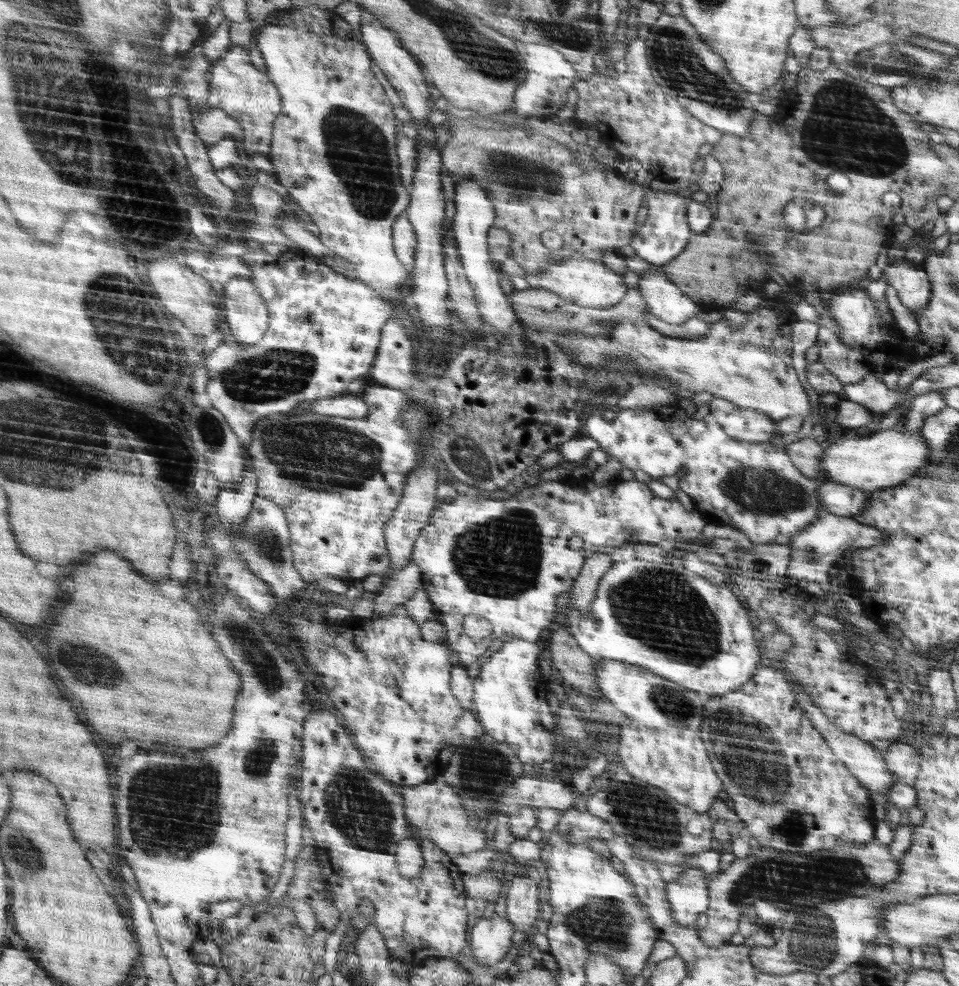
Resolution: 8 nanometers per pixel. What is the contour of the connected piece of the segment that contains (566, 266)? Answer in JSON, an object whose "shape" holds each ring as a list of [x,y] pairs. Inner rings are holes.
{"shape":[[[580,253],[565,258],[564,262],[552,263],[539,273],[526,274],[525,279],[532,289],[546,289],[568,302],[590,308],[610,308],[618,304],[627,293],[622,275],[606,267],[602,261],[590,260]]]}

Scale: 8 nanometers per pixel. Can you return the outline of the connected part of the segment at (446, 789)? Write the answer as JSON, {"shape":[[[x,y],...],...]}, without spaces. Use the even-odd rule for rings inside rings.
{"shape":[[[442,776],[423,785],[402,787],[401,794],[406,804],[407,821],[411,823],[411,833],[398,846],[399,870],[404,878],[414,879],[422,871],[424,860],[420,839],[430,839],[452,859],[487,849],[487,836],[482,827],[477,828],[475,814],[465,809],[458,794],[443,781]]]}

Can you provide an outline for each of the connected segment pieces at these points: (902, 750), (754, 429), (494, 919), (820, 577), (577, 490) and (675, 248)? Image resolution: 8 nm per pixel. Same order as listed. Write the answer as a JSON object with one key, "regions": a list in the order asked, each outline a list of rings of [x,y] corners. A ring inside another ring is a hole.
{"regions":[[[[892,743],[883,755],[887,769],[897,776],[898,781],[904,781],[913,786],[919,771],[920,752],[907,743]]],[[[715,397],[714,400],[709,402],[711,416],[716,418],[716,422],[720,424],[720,427],[724,428],[728,436],[732,439],[743,441],[743,442],[770,442],[774,443],[779,436],[776,432],[778,422],[772,421],[772,419],[756,409],[740,409],[734,405],[734,403]]],[[[493,914],[491,918],[477,920],[469,946],[478,966],[494,966],[500,962],[511,949],[511,936],[515,931],[508,916],[501,918]]],[[[821,514],[806,529],[802,529],[799,533],[793,534],[791,541],[787,546],[791,550],[791,557],[788,561],[787,574],[792,578],[800,578],[800,580],[808,580],[808,582],[818,582],[827,586],[829,577],[827,576],[831,570],[836,558],[844,555],[848,550],[867,549],[880,543],[885,543],[887,536],[881,534],[877,528],[860,524],[848,516],[836,516],[832,514]]],[[[617,476],[614,480],[608,481],[606,485],[595,485],[592,479],[581,479],[580,477],[573,478],[571,481],[563,481],[559,478],[558,481],[539,481],[535,486],[530,486],[518,493],[518,496],[508,498],[507,500],[484,500],[479,498],[469,498],[468,496],[459,496],[458,498],[444,502],[444,506],[438,506],[438,512],[431,515],[430,524],[426,526],[420,533],[418,540],[415,542],[413,549],[412,562],[423,572],[423,586],[428,591],[430,602],[434,610],[434,618],[440,621],[447,630],[448,644],[452,650],[459,654],[461,665],[470,665],[472,662],[477,662],[481,654],[485,653],[490,643],[495,639],[510,640],[513,638],[521,638],[526,642],[538,642],[541,640],[540,636],[546,632],[546,628],[550,628],[554,624],[556,618],[556,594],[562,592],[570,592],[574,581],[581,573],[581,568],[584,566],[586,557],[591,557],[596,553],[603,552],[604,554],[611,554],[616,546],[632,542],[638,543],[658,544],[662,540],[670,540],[674,543],[679,543],[682,547],[690,547],[693,538],[704,538],[704,526],[708,526],[708,519],[698,514],[698,510],[694,510],[693,506],[689,504],[684,498],[674,498],[671,500],[664,500],[660,498],[660,494],[656,494],[656,490],[652,490],[652,486],[648,486],[644,482],[635,480],[625,481]],[[572,536],[580,536],[584,545],[580,550],[573,550],[568,547],[568,540]],[[467,614],[477,614],[484,616],[491,624],[490,636],[474,640],[464,634],[462,623]]],[[[646,190],[648,216],[642,226],[637,226],[630,242],[634,254],[646,260],[651,265],[662,266],[670,262],[683,251],[692,229],[689,228],[687,218],[686,193],[678,191]]]]}

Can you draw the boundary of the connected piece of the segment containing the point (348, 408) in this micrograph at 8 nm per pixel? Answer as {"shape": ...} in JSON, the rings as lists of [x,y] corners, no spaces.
{"shape":[[[361,394],[356,396],[340,395],[338,398],[324,398],[311,404],[309,412],[322,416],[342,418],[364,418],[368,414],[368,405]]]}

